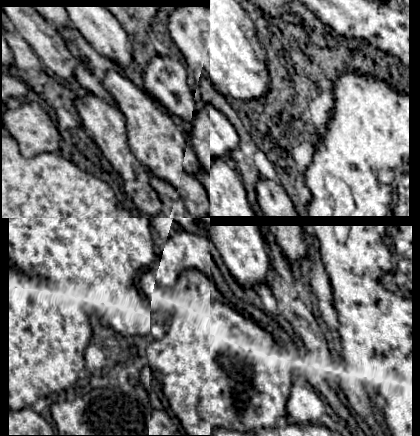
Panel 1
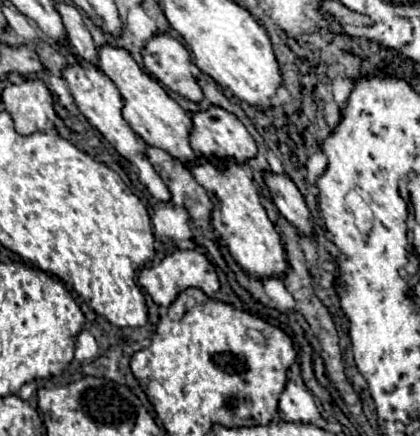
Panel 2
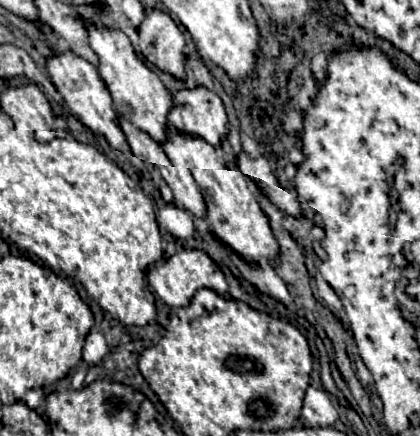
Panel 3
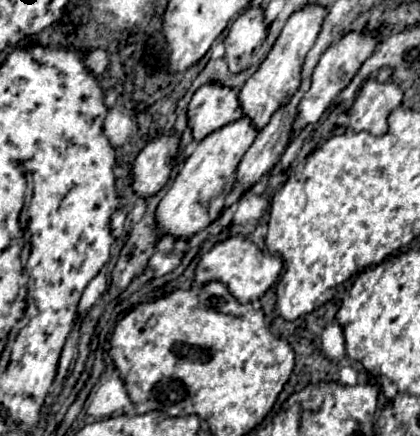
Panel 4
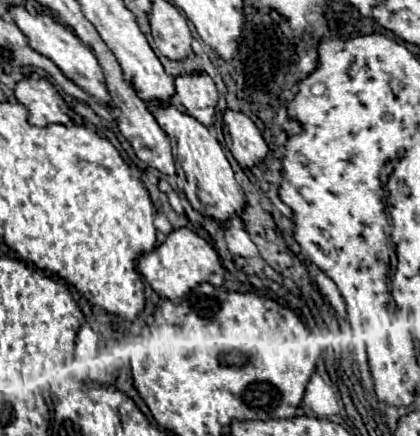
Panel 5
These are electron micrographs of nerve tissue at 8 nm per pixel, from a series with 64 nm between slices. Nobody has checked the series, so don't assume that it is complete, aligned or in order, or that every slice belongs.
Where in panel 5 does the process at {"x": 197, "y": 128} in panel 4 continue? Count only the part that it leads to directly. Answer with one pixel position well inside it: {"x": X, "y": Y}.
{"x": 196, "y": 96}

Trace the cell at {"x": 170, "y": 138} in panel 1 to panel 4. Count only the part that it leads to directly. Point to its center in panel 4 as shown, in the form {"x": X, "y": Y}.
{"x": 271, "y": 86}

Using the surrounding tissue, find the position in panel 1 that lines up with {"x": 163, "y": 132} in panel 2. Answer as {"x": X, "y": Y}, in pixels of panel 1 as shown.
{"x": 153, "y": 143}

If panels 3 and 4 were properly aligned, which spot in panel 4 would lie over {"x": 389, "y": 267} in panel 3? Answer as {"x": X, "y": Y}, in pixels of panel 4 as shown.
{"x": 38, "y": 269}

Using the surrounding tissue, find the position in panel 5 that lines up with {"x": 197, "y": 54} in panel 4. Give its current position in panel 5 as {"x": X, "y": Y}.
{"x": 220, "y": 61}

